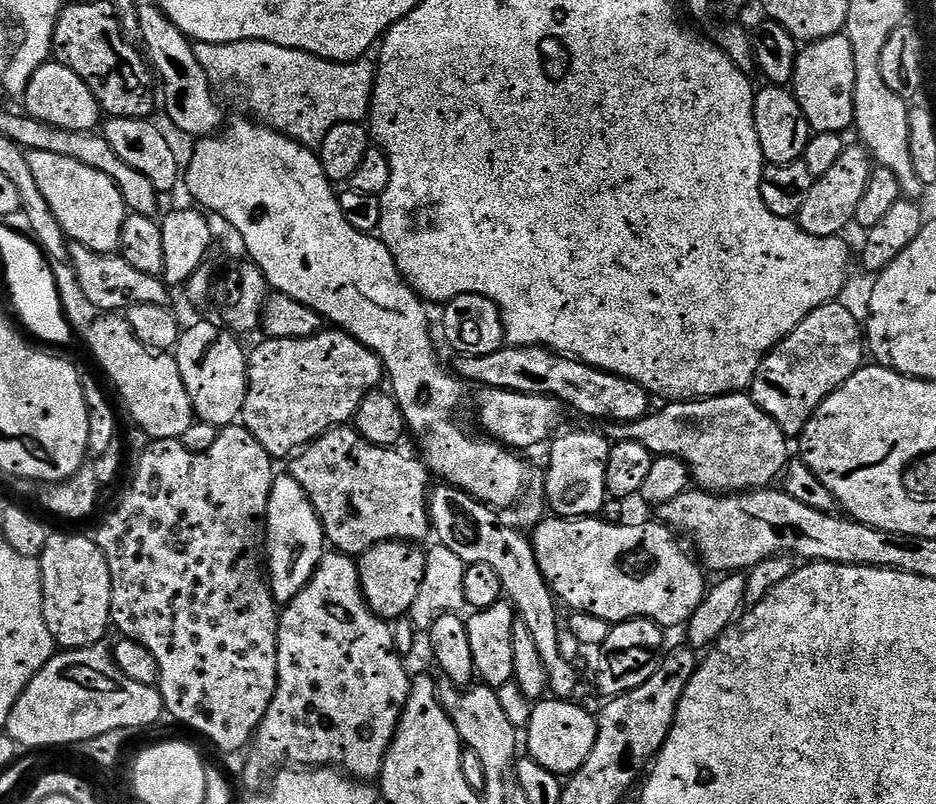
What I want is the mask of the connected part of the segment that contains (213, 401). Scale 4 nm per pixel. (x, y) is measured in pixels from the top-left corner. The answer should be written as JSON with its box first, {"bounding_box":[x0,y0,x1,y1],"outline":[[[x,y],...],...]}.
{"bounding_box":[174,324,248,429],"outline":[[[192,324],[189,328],[187,325],[181,331],[174,355],[195,419],[222,429],[243,417],[248,393],[248,357],[246,348],[236,341],[239,339],[227,327],[216,324]]]}

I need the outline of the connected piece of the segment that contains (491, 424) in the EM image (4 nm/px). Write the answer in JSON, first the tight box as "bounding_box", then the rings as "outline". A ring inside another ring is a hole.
{"bounding_box":[476,388,566,450],"outline":[[[484,388],[481,393],[476,416],[484,427],[483,435],[513,450],[536,448],[544,443],[547,445],[557,435],[566,413],[565,405],[554,396],[535,396],[497,388]]]}

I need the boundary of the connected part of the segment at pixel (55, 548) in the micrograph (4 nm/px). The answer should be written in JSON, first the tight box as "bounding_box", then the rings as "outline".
{"bounding_box":[38,531,112,650],"outline":[[[53,531],[38,559],[44,617],[57,645],[64,650],[99,645],[108,628],[110,632],[112,583],[110,566],[106,566],[106,558],[95,539],[91,535],[71,536],[68,532]]]}

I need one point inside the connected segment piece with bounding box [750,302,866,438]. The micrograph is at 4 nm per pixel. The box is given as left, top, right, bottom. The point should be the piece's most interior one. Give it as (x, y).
(828, 346)

